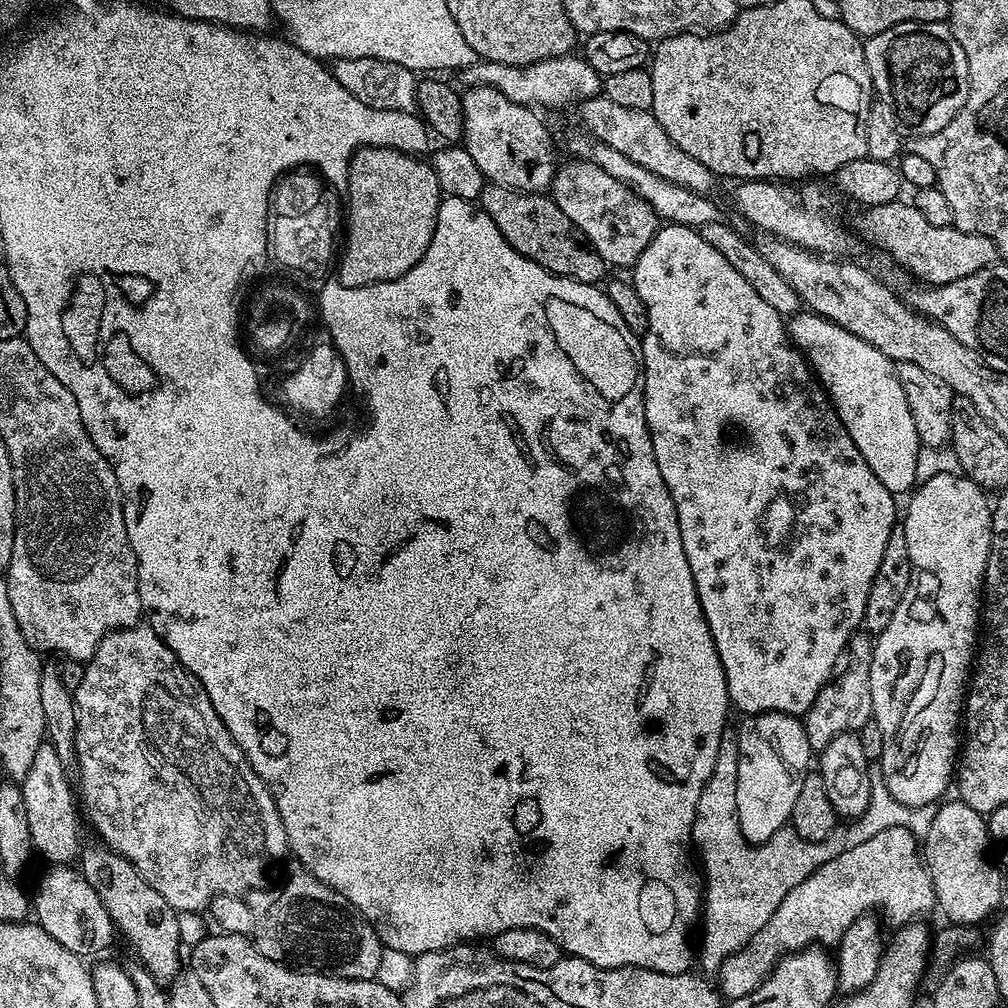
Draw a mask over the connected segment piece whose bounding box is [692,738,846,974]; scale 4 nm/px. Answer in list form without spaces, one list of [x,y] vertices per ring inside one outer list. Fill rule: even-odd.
[[[726,738],[720,743],[718,758],[714,762],[714,770],[702,786],[702,798],[698,798],[696,817],[692,827],[692,844],[700,847],[700,860],[704,863],[702,868],[702,880],[706,885],[706,891],[702,896],[702,924],[704,920],[704,937],[700,940],[700,952],[698,948],[698,964],[712,974],[719,973],[720,967],[728,956],[733,956],[738,950],[742,950],[770,922],[774,910],[798,886],[798,882],[805,880],[810,874],[818,870],[830,858],[834,858],[839,852],[843,852],[845,841],[839,840],[839,835],[833,834],[825,840],[803,840],[791,826],[785,826],[777,830],[769,843],[753,846],[743,836],[739,826],[738,810],[735,808],[735,790],[738,782],[739,746],[737,741]]]

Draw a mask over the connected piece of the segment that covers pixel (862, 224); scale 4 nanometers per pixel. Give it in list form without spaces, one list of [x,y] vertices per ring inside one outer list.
[[[903,199],[895,200],[894,202],[890,202],[889,204],[883,204],[882,206],[864,208],[861,213],[861,216],[856,220],[857,234],[860,235],[866,243],[873,244],[873,246],[876,247],[878,251],[885,252],[885,254],[888,255],[889,258],[892,259],[898,267],[905,268],[905,270],[908,271],[914,279],[916,279],[913,281],[919,282],[921,285],[935,286],[937,284],[949,284],[950,282],[958,282],[958,278],[966,278],[967,276],[969,276],[970,274],[974,274],[978,270],[982,270],[983,268],[991,268],[997,263],[998,257],[996,254],[996,247],[992,242],[990,242],[990,238],[986,238],[985,236],[982,236],[980,234],[970,234],[969,232],[963,232],[962,230],[958,230],[955,226],[951,228],[947,228],[946,226],[933,226],[931,222],[926,222],[925,216],[923,216],[911,202],[905,202]]]

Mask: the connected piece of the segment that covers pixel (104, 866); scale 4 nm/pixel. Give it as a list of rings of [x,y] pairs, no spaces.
[[[95,843],[89,848],[87,845],[78,857],[81,874],[102,899],[102,904],[106,906],[117,931],[122,932],[136,952],[137,961],[146,966],[161,984],[171,983],[182,970],[179,913],[138,874],[136,867],[129,860],[119,856],[107,844]]]

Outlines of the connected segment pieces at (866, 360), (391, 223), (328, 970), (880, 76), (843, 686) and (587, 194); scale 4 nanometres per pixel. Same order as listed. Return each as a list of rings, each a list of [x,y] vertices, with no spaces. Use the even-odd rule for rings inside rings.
[[[811,310],[797,312],[786,327],[793,344],[804,353],[820,387],[827,392],[854,446],[858,446],[862,458],[866,458],[866,466],[874,470],[874,478],[893,494],[911,493],[917,487],[918,450],[922,445],[893,360],[870,342]]]
[[[363,145],[348,164],[346,231],[337,280],[344,288],[387,284],[425,256],[437,226],[442,193],[435,167],[393,148]]]
[[[303,870],[292,872],[280,888],[262,887],[247,893],[250,914],[254,916],[251,939],[266,958],[289,966],[314,966],[315,971],[329,976],[341,976],[347,980],[374,980],[378,974],[378,962],[382,962],[385,947],[371,924],[349,904],[348,899],[326,886],[314,874]]]
[[[902,22],[902,26],[890,26],[882,34],[867,37],[863,46],[872,91],[892,107],[905,137],[934,134],[962,110],[968,97],[968,63],[947,23]]]
[[[867,635],[853,636],[850,645],[852,661],[849,662],[848,669],[844,673],[841,671],[820,691],[818,698],[814,698],[814,706],[810,706],[810,710],[802,720],[806,738],[809,739],[809,746],[812,750],[825,748],[829,742],[838,738],[838,734],[843,732],[859,733],[860,728],[866,726],[868,720],[873,719],[872,699],[870,698],[870,662],[873,647],[873,641]]]
[[[571,158],[559,165],[552,179],[552,201],[574,222],[582,236],[588,239],[592,249],[601,256],[605,265],[631,269],[636,259],[650,246],[662,221],[655,210],[626,184],[619,184],[613,176],[607,176],[595,164],[579,158]]]

